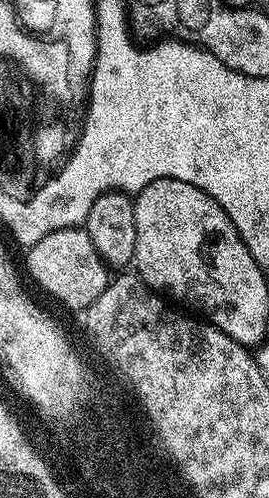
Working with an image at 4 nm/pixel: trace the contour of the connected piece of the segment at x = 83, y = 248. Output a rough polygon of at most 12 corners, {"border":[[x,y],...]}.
{"border":[[71,226],[27,247],[28,274],[68,310],[108,286],[87,230]]}

